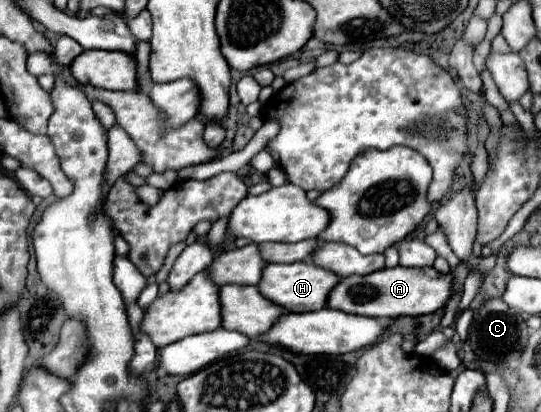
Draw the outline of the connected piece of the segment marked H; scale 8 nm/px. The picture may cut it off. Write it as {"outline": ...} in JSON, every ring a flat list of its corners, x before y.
{"outline":[[301,261,301,263,269,263,263,269,263,279,257,285,259,291,271,299,277,305,283,305,290,312,309,312,319,310,327,305,327,297,331,289,339,283,341,279,333,273,327,271,313,261]]}

